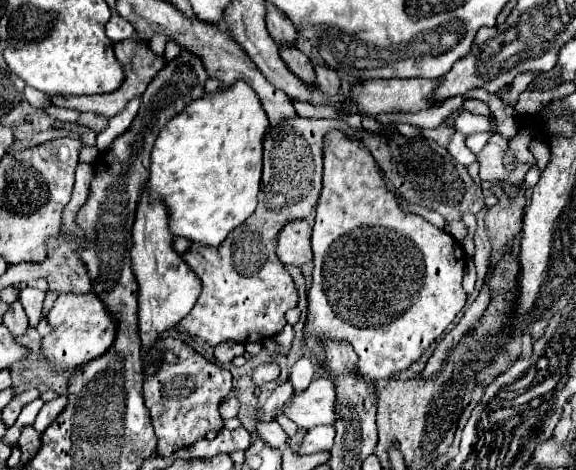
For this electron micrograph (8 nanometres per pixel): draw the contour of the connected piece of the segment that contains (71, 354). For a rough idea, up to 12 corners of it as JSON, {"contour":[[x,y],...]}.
{"contour":[[95,291],[61,293],[43,355],[55,371],[101,357],[119,323]]}

